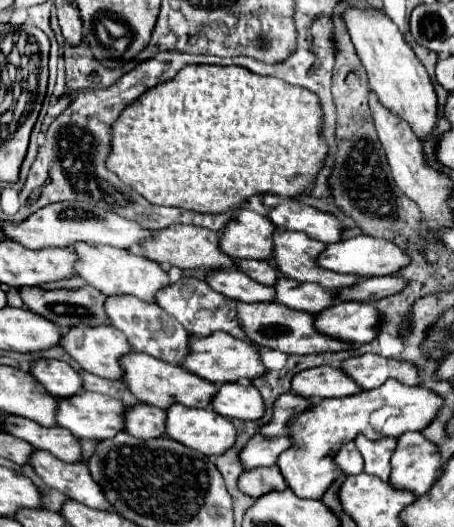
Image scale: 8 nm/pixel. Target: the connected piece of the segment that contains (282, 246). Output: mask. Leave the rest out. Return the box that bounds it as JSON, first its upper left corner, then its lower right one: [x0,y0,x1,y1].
[273,230,357,290]

